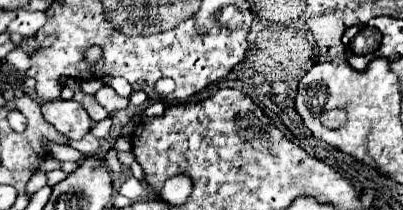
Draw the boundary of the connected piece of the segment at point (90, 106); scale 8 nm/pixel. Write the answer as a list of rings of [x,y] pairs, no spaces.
[[[93,98],[93,100],[86,101],[83,100],[85,103],[85,109],[87,111],[87,113],[89,114],[89,116],[94,120],[94,121],[101,121],[101,119],[105,119],[105,117],[107,117],[107,115],[109,115],[109,113],[107,113],[107,111],[105,111],[105,107],[101,107],[101,105],[99,105],[99,103],[97,103],[97,101],[95,100],[95,98]]]

